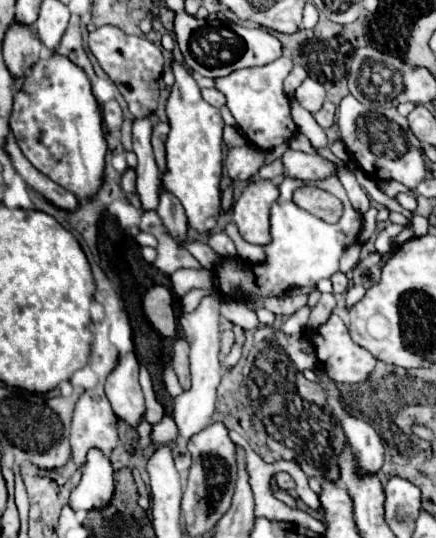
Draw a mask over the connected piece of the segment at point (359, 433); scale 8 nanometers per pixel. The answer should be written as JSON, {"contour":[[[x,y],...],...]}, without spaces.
{"contour":[[[333,406],[333,410],[335,410],[339,422],[343,424],[343,432],[345,432],[349,444],[353,446],[353,450],[357,454],[359,470],[361,472],[379,472],[379,468],[383,466],[383,452],[385,452],[381,436],[375,432],[375,428],[371,424],[351,416],[347,410],[343,410],[339,406]]]}

